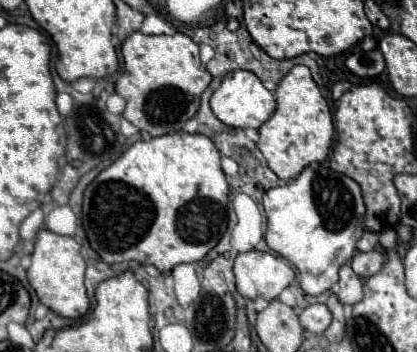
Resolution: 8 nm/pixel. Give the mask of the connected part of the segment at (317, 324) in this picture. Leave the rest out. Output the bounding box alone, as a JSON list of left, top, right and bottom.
[300,304,332,334]

